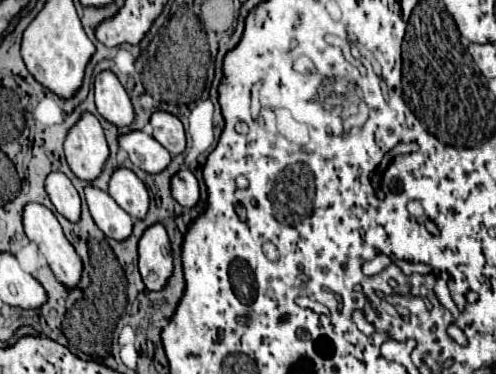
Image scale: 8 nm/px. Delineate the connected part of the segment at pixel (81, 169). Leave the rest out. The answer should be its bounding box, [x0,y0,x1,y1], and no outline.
[65,113,109,181]

